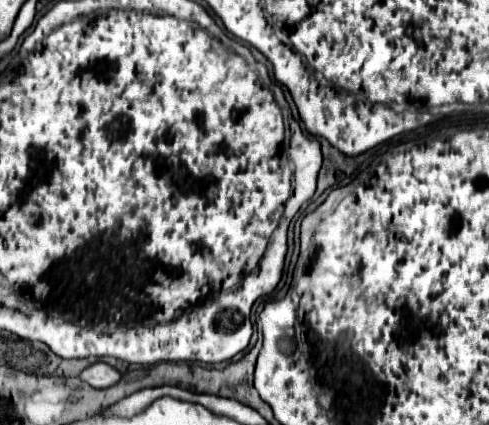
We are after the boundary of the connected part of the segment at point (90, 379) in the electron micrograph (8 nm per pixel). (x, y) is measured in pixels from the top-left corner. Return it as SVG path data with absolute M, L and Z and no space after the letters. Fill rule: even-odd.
M95 362L95 364L87 366L79 374L79 378L83 382L87 382L89 386L93 386L93 388L109 388L109 386L113 386L121 378L121 374L113 366L105 364L105 362Z

